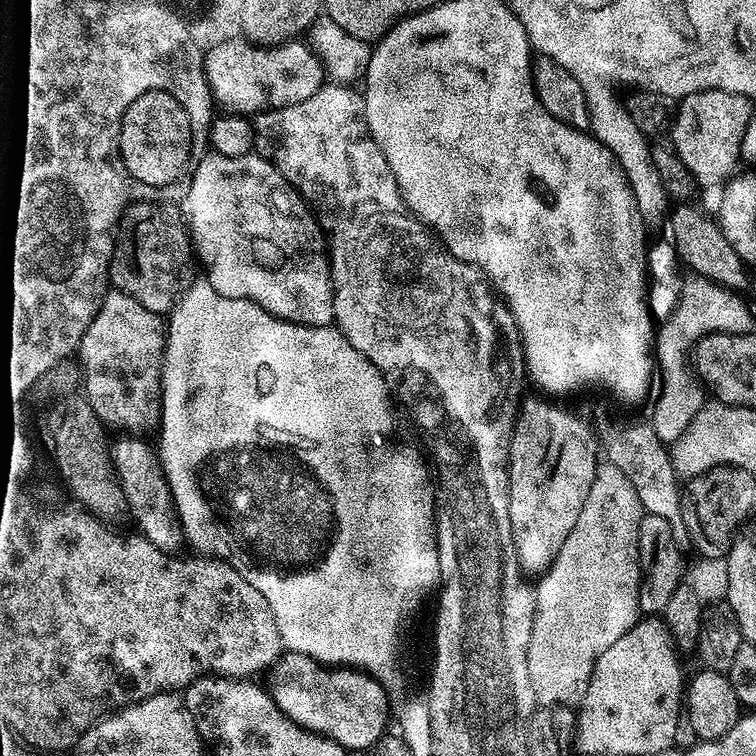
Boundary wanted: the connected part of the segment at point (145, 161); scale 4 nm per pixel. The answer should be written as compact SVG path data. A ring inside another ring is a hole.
M160 88L147 91L127 108L120 127L120 155L129 176L139 185L160 188L174 183L191 163L192 124L185 108Z

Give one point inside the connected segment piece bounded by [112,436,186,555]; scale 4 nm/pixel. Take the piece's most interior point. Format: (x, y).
(147, 492)

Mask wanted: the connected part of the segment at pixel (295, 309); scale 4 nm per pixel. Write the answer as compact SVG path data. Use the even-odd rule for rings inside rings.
M209 151L207 156L195 161L191 174L192 181L182 199L182 211L192 247L208 284L226 298L254 302L278 320L306 326L331 325L332 273L326 237L312 209L304 203L292 184L282 178L272 161L259 154L232 158Z

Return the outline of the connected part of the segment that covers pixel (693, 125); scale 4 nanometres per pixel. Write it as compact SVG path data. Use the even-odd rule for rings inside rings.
M702 90L683 97L677 104L680 105L677 108L675 105L674 115L670 120L670 133L672 132L670 147L672 151L684 163L686 170L690 170L690 174L696 179L697 185L701 189L712 188L715 184L717 186L723 185L736 170L734 169L736 159L741 159L746 126L754 114L753 101L740 92Z

